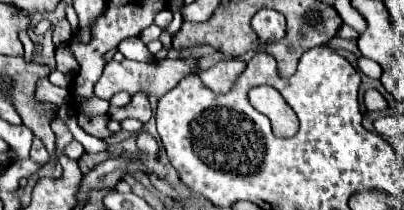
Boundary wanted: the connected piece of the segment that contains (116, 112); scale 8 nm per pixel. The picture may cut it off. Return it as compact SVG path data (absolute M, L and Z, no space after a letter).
M135 94L127 106L111 106L109 108L109 118L111 120L125 120L125 118L135 118L139 122L147 122L151 118L151 108L149 100L145 94Z

